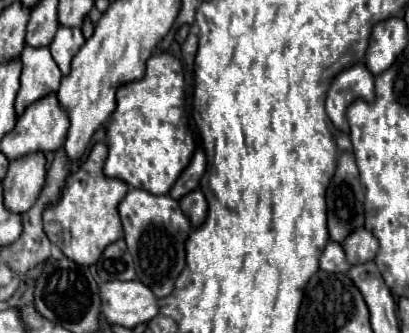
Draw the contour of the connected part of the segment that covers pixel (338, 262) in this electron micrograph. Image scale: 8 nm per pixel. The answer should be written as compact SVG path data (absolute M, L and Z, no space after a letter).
M329 241L321 259L319 259L319 267L329 273L345 273L349 269L349 263L345 259L343 247L335 241Z

